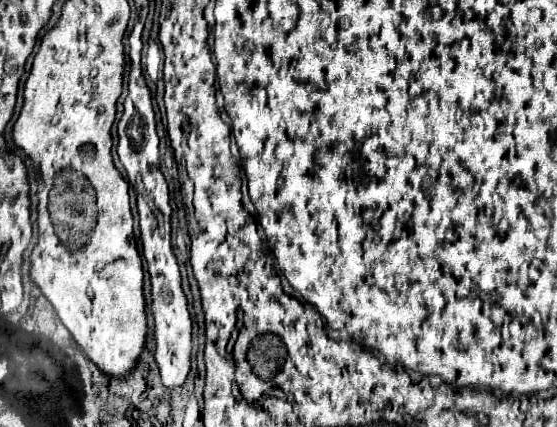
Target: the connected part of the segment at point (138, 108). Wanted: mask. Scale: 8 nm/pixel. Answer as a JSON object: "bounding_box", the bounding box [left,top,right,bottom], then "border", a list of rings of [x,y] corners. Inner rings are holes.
{"bounding_box":[117,50,191,388],"border":[[[129,50],[129,62],[131,62],[131,72],[129,72],[129,94],[123,102],[123,116],[119,120],[117,126],[117,134],[119,134],[119,146],[117,146],[117,154],[119,160],[127,172],[127,180],[133,186],[135,194],[140,195],[141,200],[137,201],[137,209],[139,213],[139,228],[141,228],[141,242],[143,242],[143,256],[147,260],[147,272],[151,276],[151,314],[153,314],[153,334],[155,334],[155,364],[159,368],[161,380],[167,388],[175,388],[181,386],[189,374],[189,354],[191,354],[191,318],[189,318],[189,310],[187,310],[187,298],[181,290],[181,274],[179,274],[179,266],[177,266],[177,258],[171,250],[171,226],[169,226],[169,218],[171,218],[171,206],[169,206],[169,188],[167,182],[161,174],[161,170],[157,168],[157,160],[159,160],[159,136],[155,132],[155,112],[151,106],[151,94],[149,88],[145,84],[145,78],[141,74],[141,50]]]}

